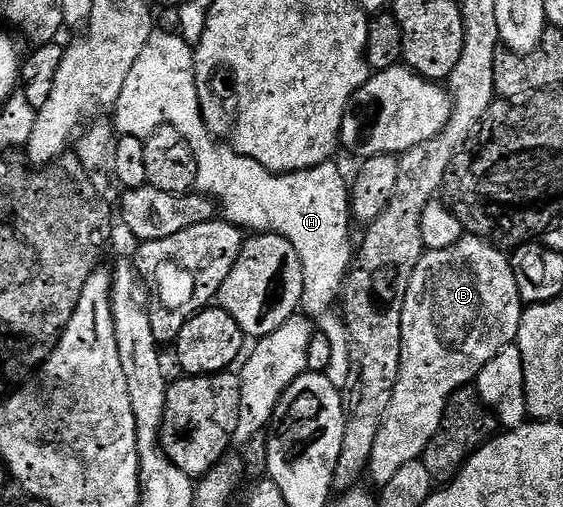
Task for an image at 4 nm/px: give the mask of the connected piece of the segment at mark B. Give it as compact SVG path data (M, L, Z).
M465 234L451 246L422 252L415 266L415 274L411 274L403 302L399 378L395 382L385 423L375 438L375 447L371 450L367 469L368 478L373 479L377 486L391 482L391 478L395 478L395 474L407 466L407 462L415 462L424 457L431 438L435 438L435 430L439 430L443 422L451 394L455 394L459 388L472 385L479 370L483 370L483 366L487 366L487 362L491 362L499 350L516 341L522 311L512 259L482 236Z

